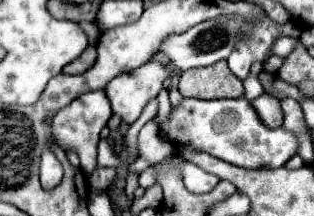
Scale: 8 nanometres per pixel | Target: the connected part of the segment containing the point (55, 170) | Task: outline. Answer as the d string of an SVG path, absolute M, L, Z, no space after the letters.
M46 147L40 155L40 183L42 187L52 189L54 185L60 183L60 179L62 179L62 165L52 153L52 149Z

